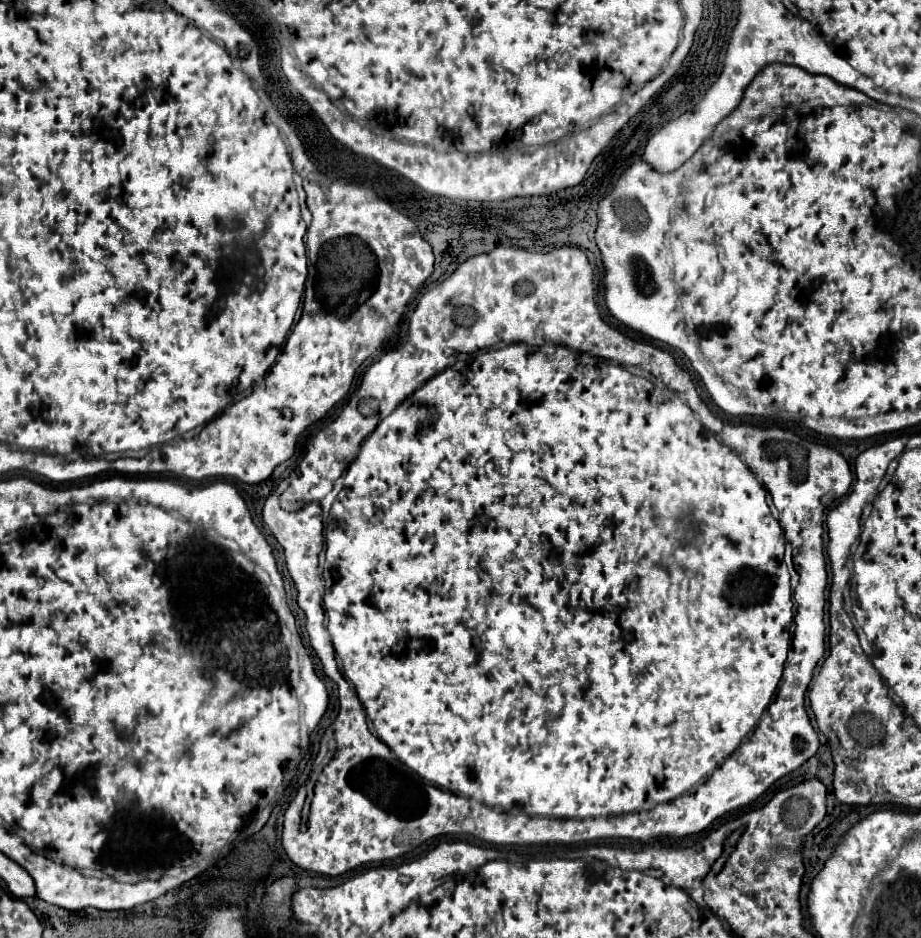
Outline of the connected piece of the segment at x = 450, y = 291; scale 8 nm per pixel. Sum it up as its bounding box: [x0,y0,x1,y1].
[263,247,853,875]

